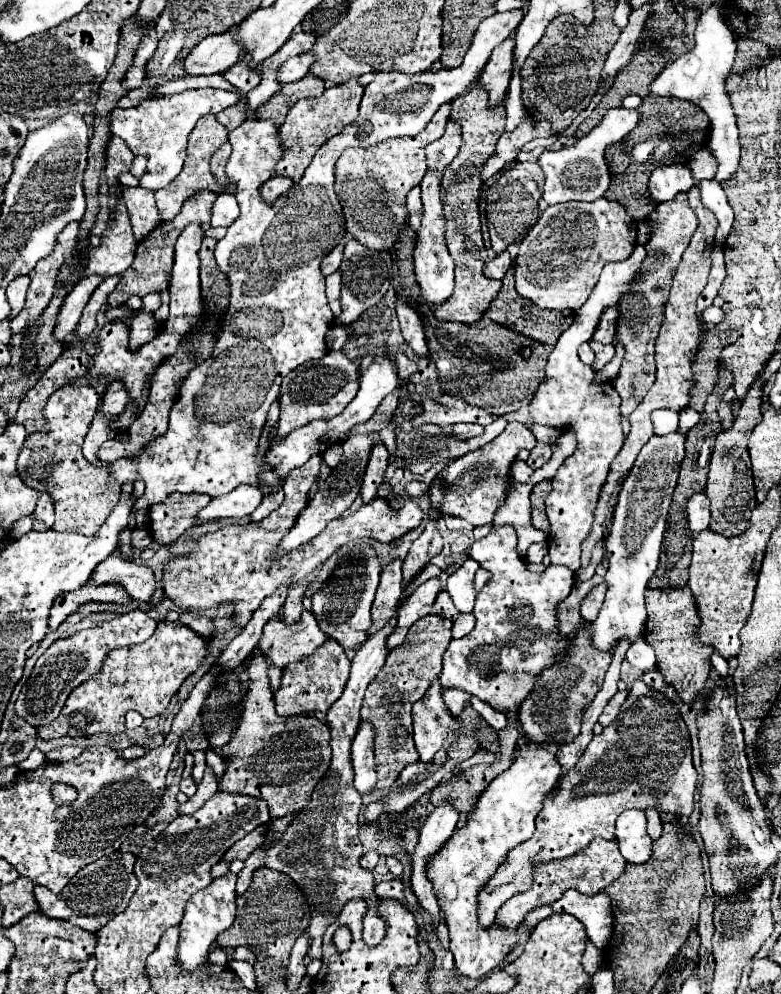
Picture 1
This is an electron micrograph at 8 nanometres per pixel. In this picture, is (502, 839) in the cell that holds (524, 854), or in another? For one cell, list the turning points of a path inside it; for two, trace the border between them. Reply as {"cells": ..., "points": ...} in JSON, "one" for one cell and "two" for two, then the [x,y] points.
{"cells":"two","points":[[491,880],[497,869],[507,862],[508,854],[515,847],[531,839],[535,834],[537,815]]}

